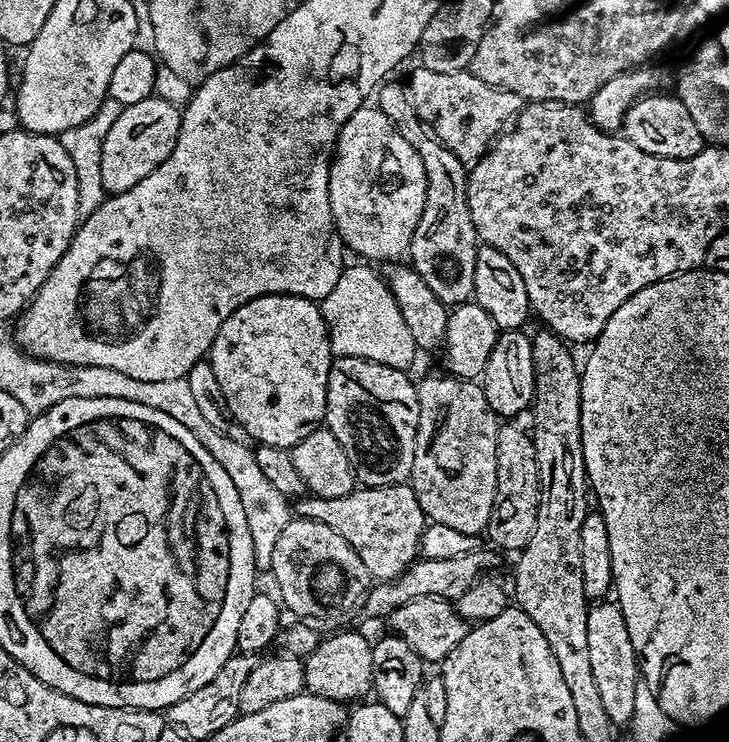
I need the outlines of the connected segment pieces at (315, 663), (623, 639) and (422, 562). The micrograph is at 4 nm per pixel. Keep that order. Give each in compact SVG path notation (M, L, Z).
M360 632L325 635L319 646L303 657L305 689L311 695L341 702L356 702L367 697L364 695L372 692L372 645L373 641L367 640Z
M611 599L601 604L593 603L586 614L586 639L590 654L590 667L606 718L613 726L631 725L634 718L634 690L642 676L642 665L636 654L634 642L630 642L630 630L626 630L626 618L622 618L620 605Z
M485 550L470 554L461 554L459 558L442 558L441 560L417 559L415 564L406 569L396 580L373 583L367 596L362 601L362 609L368 616L387 618L398 606L410 602L419 596L441 596L444 600L455 601L474 583L485 575L492 564L492 556Z

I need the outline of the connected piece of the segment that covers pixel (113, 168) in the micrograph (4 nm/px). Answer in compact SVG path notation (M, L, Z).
M158 95L142 98L142 102L125 104L122 114L118 114L114 126L106 133L106 142L102 142L102 182L105 193L125 192L146 174L158 170L166 158L170 158L170 150L174 150L174 142L178 142L181 109L177 105L166 102Z

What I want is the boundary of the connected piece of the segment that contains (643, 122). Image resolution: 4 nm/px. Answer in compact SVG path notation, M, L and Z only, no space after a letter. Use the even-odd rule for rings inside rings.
M660 95L641 96L626 110L622 125L624 139L634 142L634 146L638 146L638 150L642 150L646 154L675 160L694 158L694 154L698 154L706 146L704 135L698 130L698 122L694 122L694 118L690 118L690 110L686 110L679 95Z

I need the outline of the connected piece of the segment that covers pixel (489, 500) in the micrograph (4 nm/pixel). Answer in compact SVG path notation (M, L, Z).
M451 374L443 375L426 377L424 381L419 381L416 389L420 413L410 483L418 498L418 506L422 506L425 517L431 523L462 530L462 534L467 536L480 536L487 529L490 514L494 510L498 478L496 439L500 424L496 412L490 410L490 402L486 402L483 387L476 380L460 380Z

